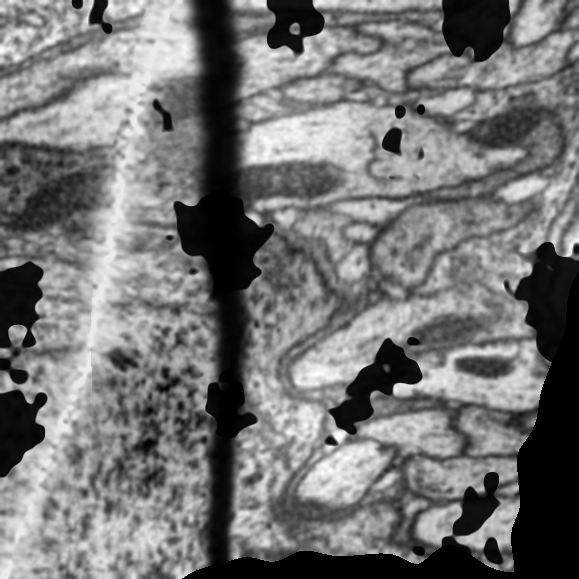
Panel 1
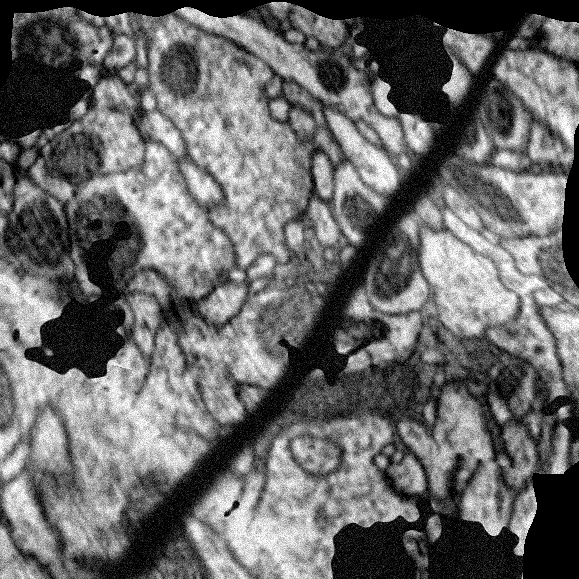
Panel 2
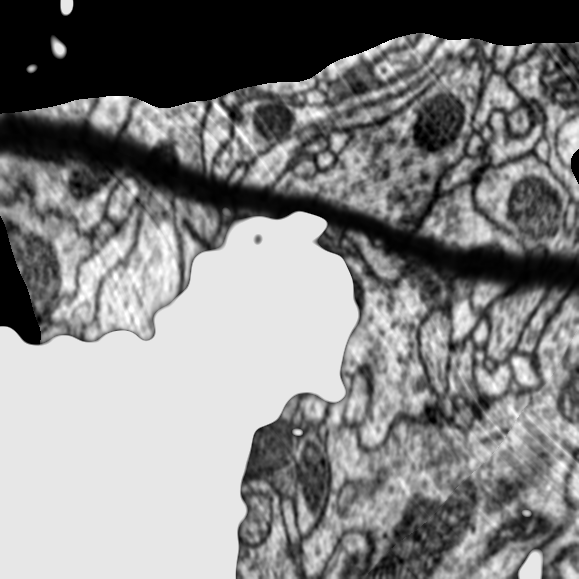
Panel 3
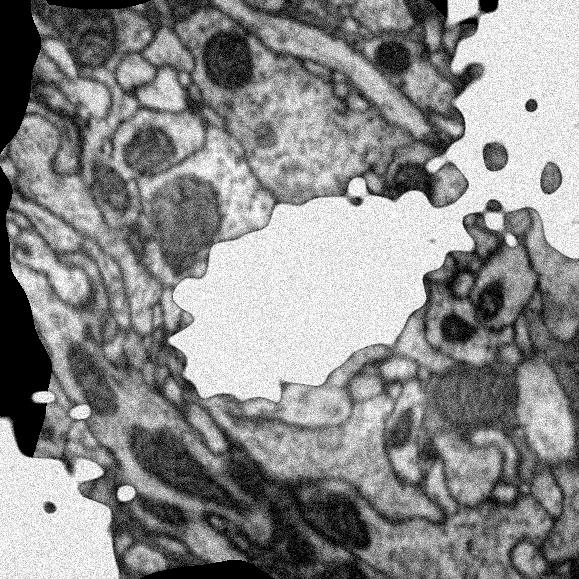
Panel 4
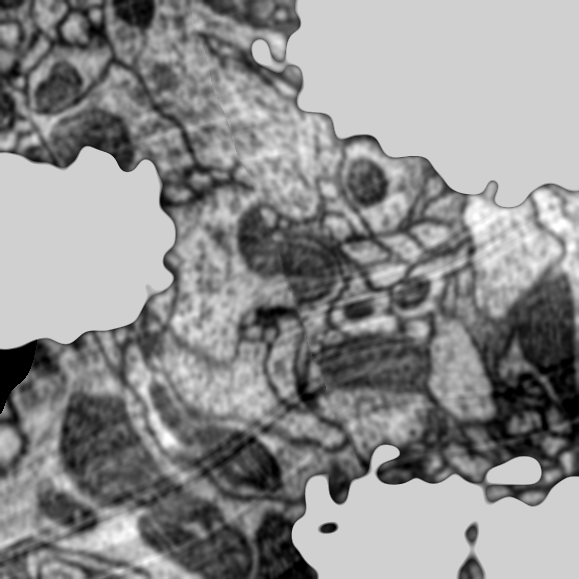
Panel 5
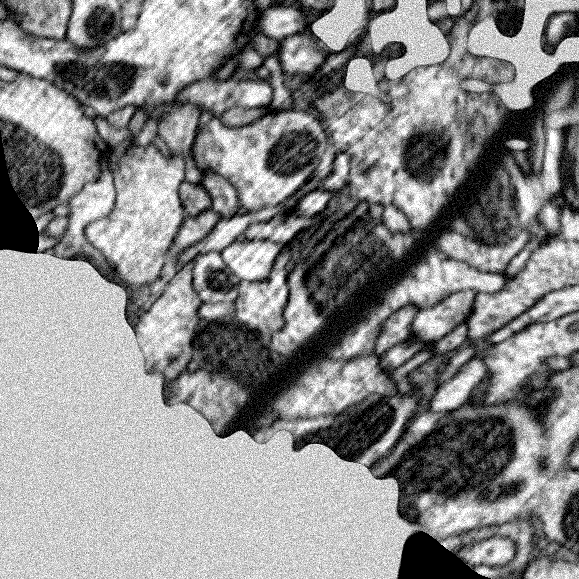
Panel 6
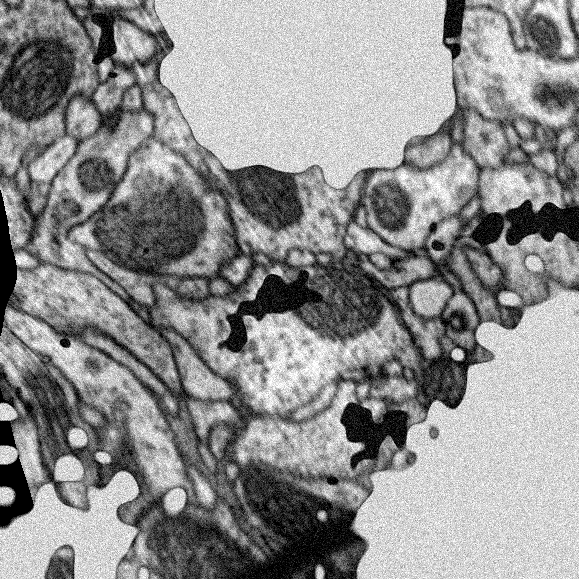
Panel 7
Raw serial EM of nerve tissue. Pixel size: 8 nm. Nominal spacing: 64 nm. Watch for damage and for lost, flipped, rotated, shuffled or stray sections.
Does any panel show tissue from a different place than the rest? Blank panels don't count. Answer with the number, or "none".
1

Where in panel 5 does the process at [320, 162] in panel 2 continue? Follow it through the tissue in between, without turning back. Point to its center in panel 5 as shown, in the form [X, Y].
[326, 188]

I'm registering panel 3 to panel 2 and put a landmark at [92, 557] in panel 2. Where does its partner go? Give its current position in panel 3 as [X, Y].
[517, 521]

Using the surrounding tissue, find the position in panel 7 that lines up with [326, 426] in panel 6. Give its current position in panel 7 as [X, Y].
[313, 497]

